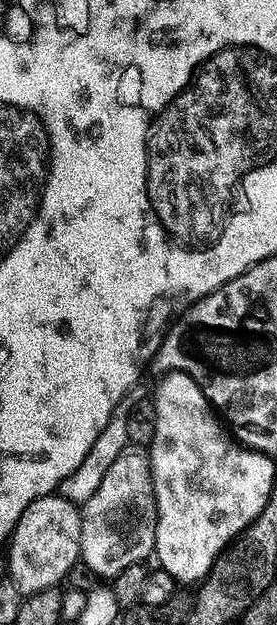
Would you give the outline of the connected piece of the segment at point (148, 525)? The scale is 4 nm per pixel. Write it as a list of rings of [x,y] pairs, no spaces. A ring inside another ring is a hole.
[[[127,448],[108,467],[108,475],[104,475],[92,499],[80,506],[80,512],[80,560],[94,572],[95,578],[112,579],[124,567],[143,564],[145,557],[154,553],[154,522],[158,519],[149,456],[141,448]]]

